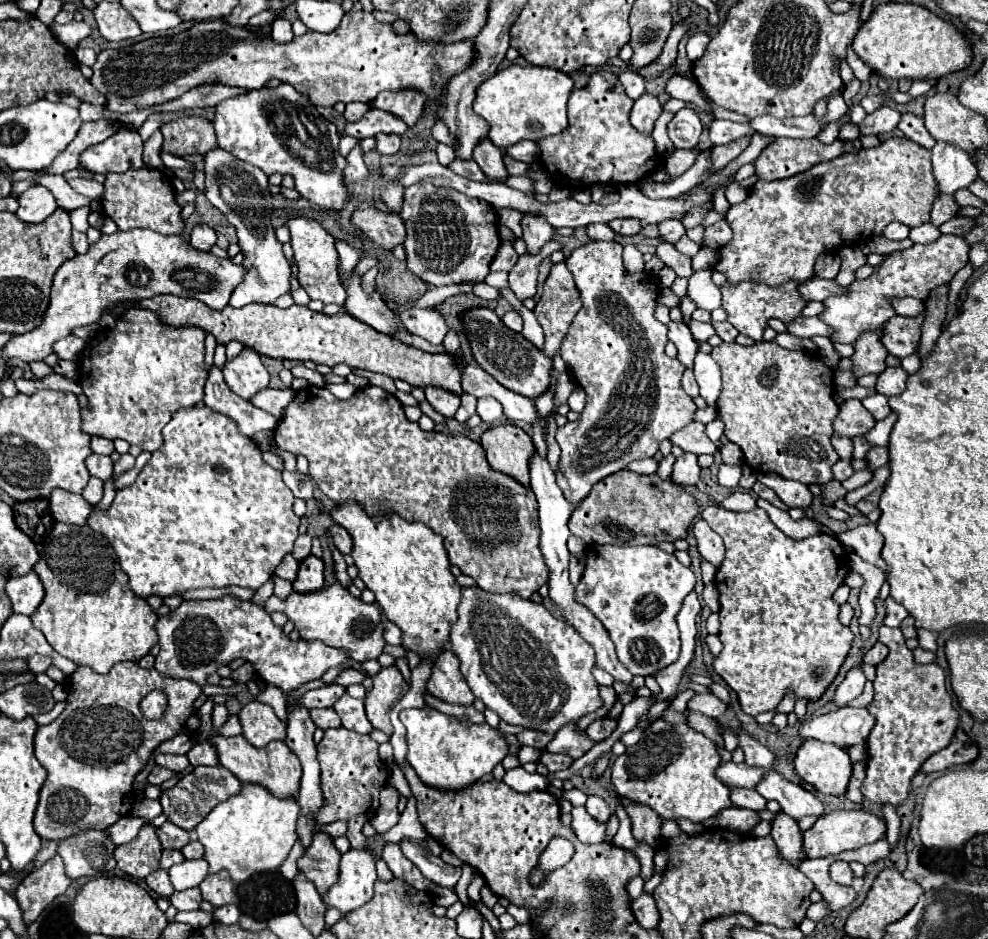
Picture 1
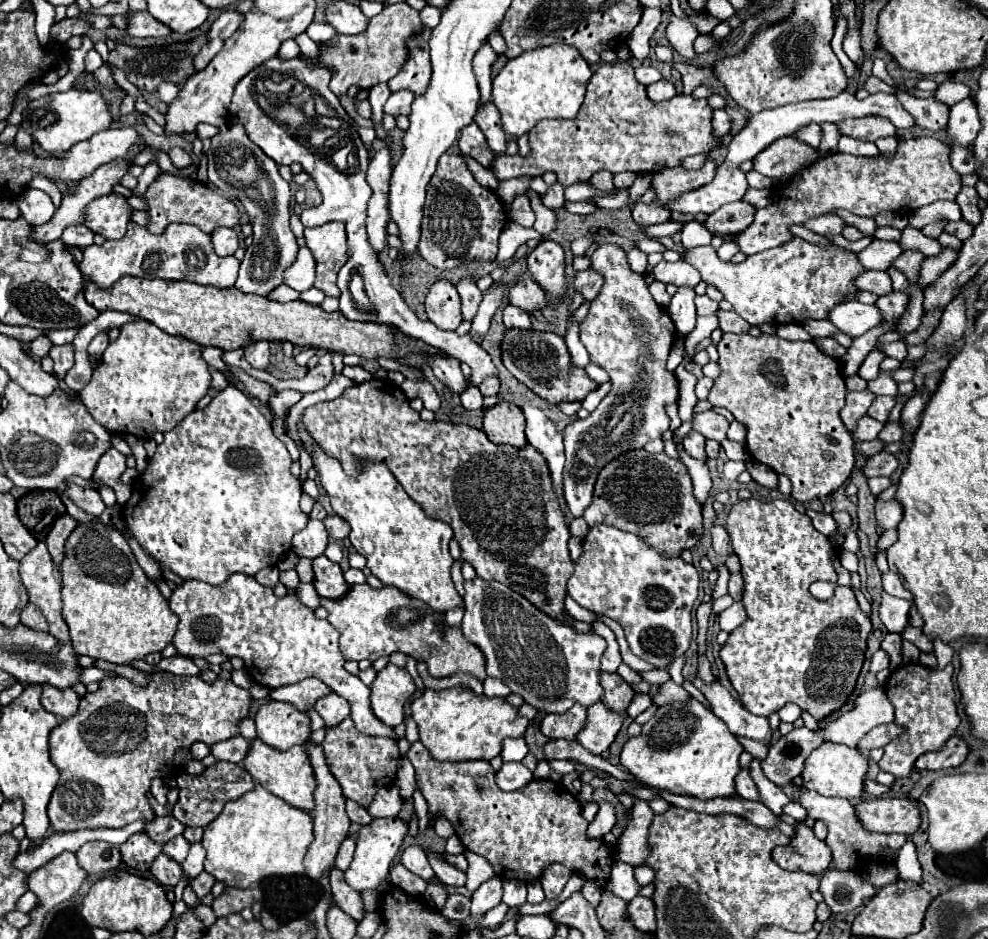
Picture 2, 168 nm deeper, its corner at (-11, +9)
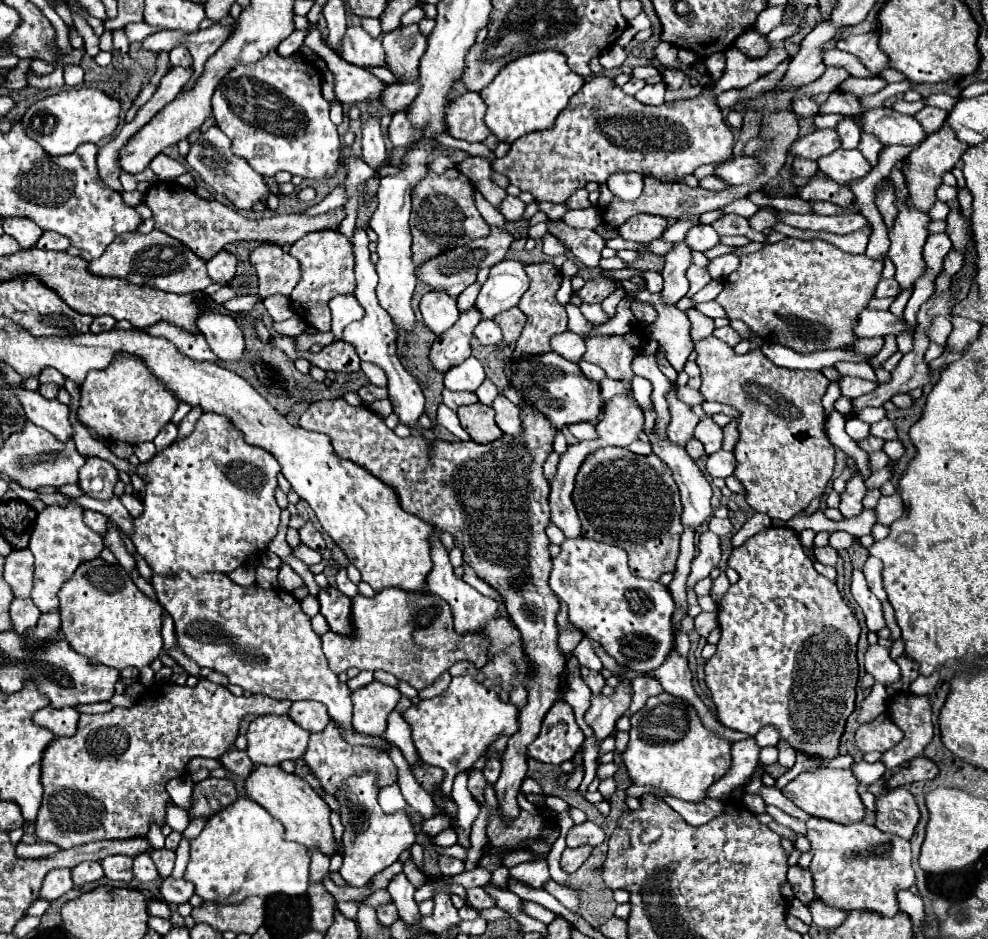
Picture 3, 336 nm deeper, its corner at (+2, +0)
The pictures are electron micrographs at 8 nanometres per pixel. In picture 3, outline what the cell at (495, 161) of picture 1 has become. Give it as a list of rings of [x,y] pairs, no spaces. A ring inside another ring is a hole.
[[[466,92],[452,100],[452,108],[448,108],[448,128],[452,128],[452,136],[466,142],[484,142],[490,136],[484,114],[486,104],[478,92]]]

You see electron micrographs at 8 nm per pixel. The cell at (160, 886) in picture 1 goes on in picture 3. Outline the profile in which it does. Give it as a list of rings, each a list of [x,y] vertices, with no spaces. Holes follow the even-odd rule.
[[[138,854],[134,858],[134,878],[138,882],[154,882],[160,878],[150,854]]]

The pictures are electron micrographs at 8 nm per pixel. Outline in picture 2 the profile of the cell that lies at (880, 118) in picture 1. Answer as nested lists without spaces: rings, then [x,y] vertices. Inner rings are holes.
[[[863,117],[863,119],[843,119],[841,123],[835,123],[839,129],[839,135],[849,135],[855,139],[865,141],[877,141],[879,137],[893,135],[897,129],[881,119],[881,117]]]

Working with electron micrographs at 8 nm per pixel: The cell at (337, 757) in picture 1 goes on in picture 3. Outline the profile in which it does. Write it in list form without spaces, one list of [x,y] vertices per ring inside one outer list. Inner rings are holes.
[[[330,722],[322,732],[310,734],[310,742],[308,742],[308,750],[304,754],[304,762],[314,772],[320,786],[324,788],[324,792],[328,792],[332,796],[336,796],[336,792],[354,774],[370,774],[370,772],[376,774],[376,786],[378,788],[390,786],[390,784],[396,782],[396,766],[392,764],[392,760],[388,758],[386,752],[372,748],[372,746],[352,746],[352,744],[348,744],[340,736],[340,730],[334,722]]]

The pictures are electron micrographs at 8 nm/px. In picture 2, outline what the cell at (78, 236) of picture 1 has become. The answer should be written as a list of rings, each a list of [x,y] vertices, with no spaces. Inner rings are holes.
[[[69,225],[69,227],[65,227],[61,241],[65,245],[75,245],[75,247],[83,249],[83,247],[89,247],[93,243],[93,231],[89,231],[83,225]]]

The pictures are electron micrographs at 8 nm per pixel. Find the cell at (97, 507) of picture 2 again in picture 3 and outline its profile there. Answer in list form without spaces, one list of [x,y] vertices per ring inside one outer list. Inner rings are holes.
[[[84,510],[84,522],[98,534],[106,532],[106,516],[94,510]]]

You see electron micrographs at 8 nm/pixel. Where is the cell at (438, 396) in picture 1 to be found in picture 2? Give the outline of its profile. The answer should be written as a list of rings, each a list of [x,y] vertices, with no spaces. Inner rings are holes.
[[[437,355],[431,361],[431,369],[437,375],[437,379],[447,385],[453,393],[461,395],[465,391],[465,377],[461,373],[461,361],[459,359],[449,359],[449,355]]]

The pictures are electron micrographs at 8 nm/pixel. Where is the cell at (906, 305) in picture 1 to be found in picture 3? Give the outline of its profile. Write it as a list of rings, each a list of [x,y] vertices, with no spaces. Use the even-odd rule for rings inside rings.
[[[880,280],[880,284],[876,286],[876,292],[874,292],[874,298],[894,298],[896,294],[900,292],[900,288],[896,288],[896,280]]]

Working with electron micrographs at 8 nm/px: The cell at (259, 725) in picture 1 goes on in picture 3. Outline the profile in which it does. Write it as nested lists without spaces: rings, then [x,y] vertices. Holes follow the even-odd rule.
[[[258,716],[248,726],[246,752],[254,764],[274,766],[300,758],[306,752],[308,736],[290,716]]]

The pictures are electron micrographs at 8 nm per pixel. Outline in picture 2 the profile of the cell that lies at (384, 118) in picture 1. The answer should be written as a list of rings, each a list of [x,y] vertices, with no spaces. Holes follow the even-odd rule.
[[[395,91],[395,93],[391,93],[391,97],[385,103],[385,113],[393,115],[393,117],[409,115],[413,99],[415,99],[415,95],[411,91]]]

